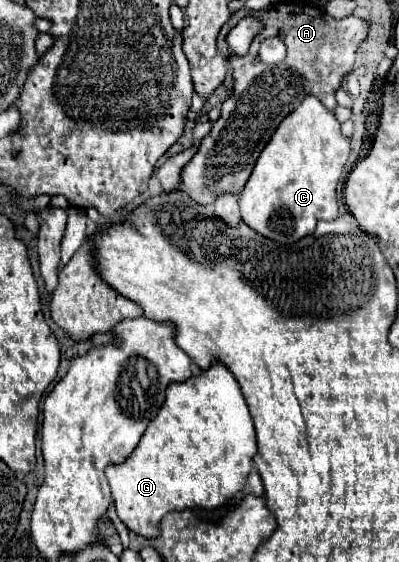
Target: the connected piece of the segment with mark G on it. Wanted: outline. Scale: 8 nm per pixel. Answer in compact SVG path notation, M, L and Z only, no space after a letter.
M215 362L207 372L197 378L189 378L183 384L171 384L167 388L167 398L159 414L149 422L137 450L121 464L107 468L107 480L113 490L113 502L117 516L127 526L143 538L159 536L159 522L165 514L173 510L215 510L223 506L229 498L243 490L245 480L253 466L253 454L257 452L253 420L249 416L247 404L239 390L237 380L223 364Z

